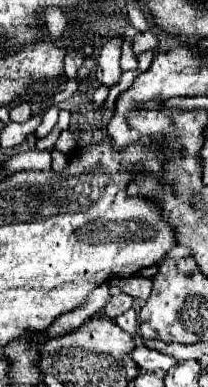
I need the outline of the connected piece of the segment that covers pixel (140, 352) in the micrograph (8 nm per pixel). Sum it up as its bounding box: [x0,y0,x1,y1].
[131,347,177,371]

